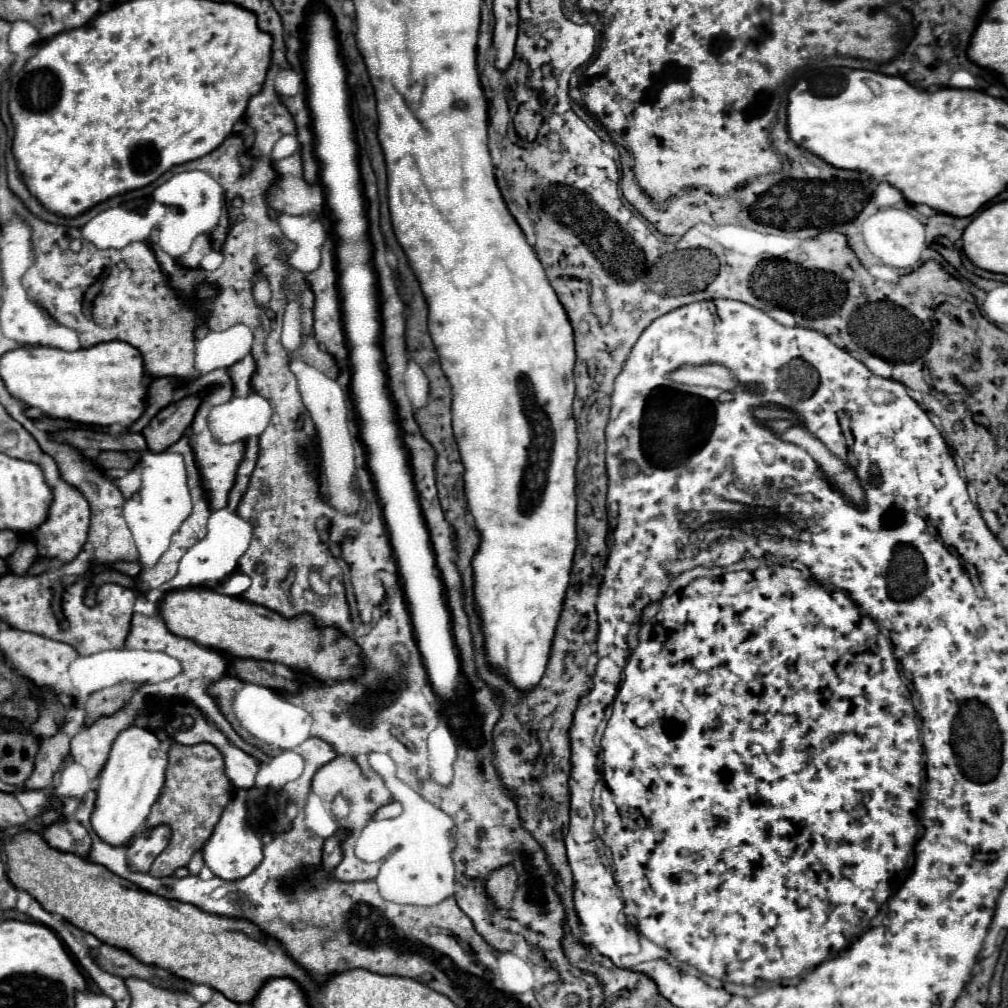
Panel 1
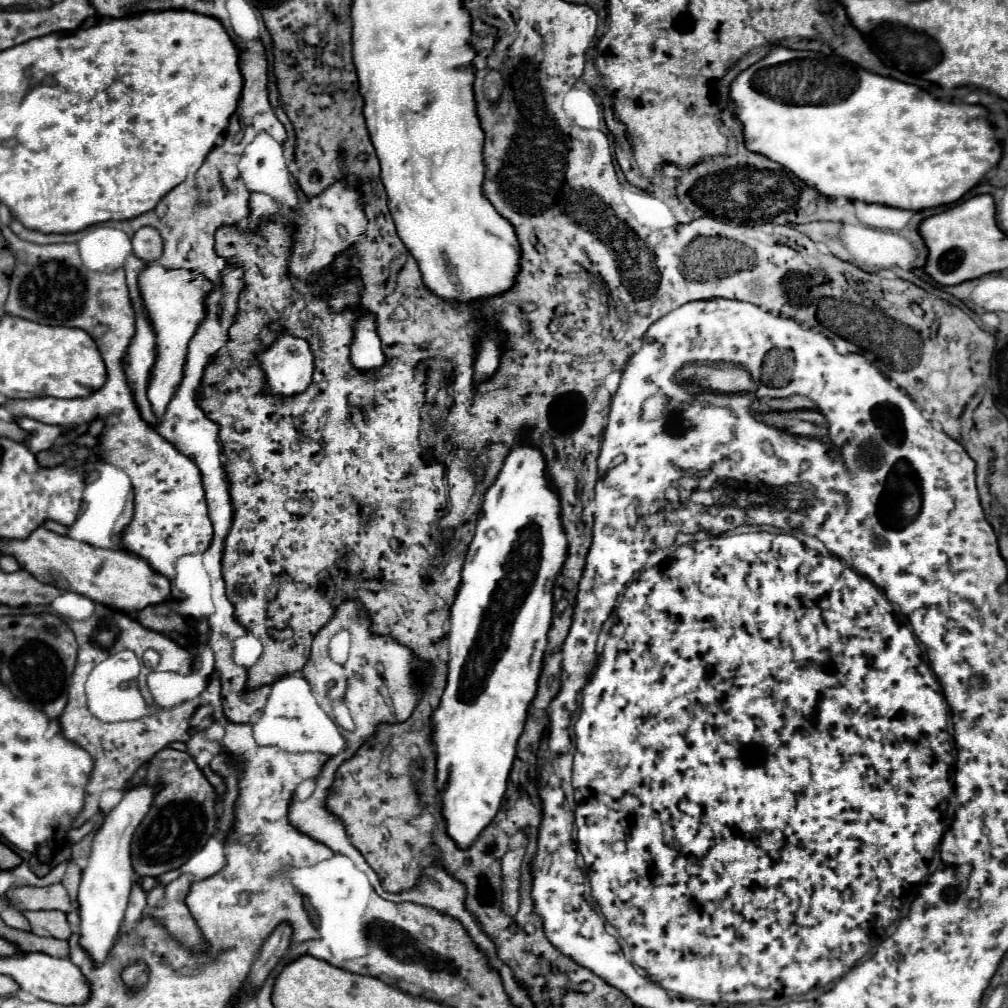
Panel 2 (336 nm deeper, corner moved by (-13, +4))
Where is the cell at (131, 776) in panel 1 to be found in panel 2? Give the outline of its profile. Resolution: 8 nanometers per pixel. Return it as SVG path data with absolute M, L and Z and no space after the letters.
M140 784L132 790L128 790L122 798L122 802L104 818L104 824L98 828L94 842L92 842L92 854L88 858L88 866L80 880L78 890L78 916L80 916L80 940L78 944L84 948L88 958L94 962L94 966L100 966L108 952L112 950L122 918L128 906L128 896L132 882L136 878L132 870L130 860L130 842L134 836L136 826L142 822L144 814L148 812L148 806L152 804L152 794L156 794L156 786Z

